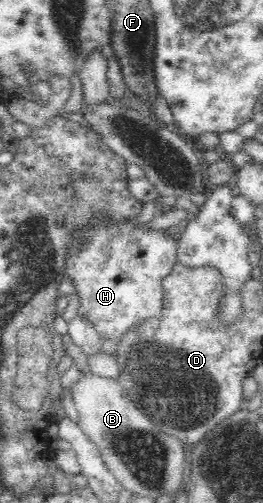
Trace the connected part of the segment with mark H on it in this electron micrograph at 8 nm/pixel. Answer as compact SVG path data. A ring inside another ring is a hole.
M134 219L126 220L116 226L98 226L90 230L86 245L75 245L68 250L66 275L75 284L80 299L78 313L84 313L94 321L104 340L120 340L138 320L156 317L163 303L162 279L170 274L177 259L177 241L165 230L148 230L148 222L137 225Z

